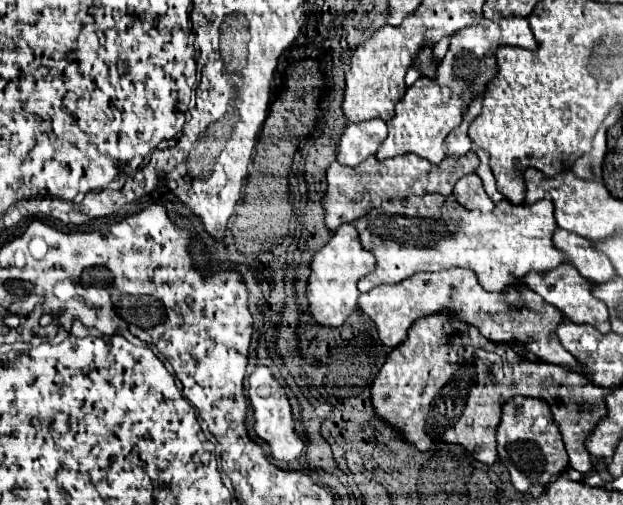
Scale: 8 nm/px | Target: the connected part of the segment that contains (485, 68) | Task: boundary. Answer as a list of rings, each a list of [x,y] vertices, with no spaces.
[[[483,18],[455,32],[449,50],[437,68],[437,78],[419,78],[397,102],[395,116],[387,122],[389,136],[375,152],[375,158],[387,160],[401,154],[417,154],[431,164],[439,164],[445,158],[445,138],[463,120],[467,102],[471,102],[471,98],[495,76],[495,50],[503,44],[531,50],[535,38],[529,22],[525,18],[507,18],[503,22]]]

